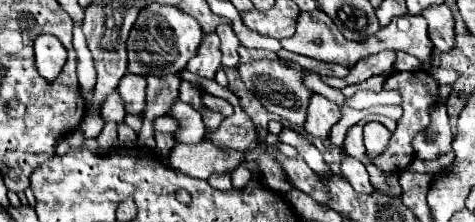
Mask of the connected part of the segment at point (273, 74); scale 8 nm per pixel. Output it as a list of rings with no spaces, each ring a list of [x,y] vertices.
[[[271,59],[239,63],[237,69],[239,69],[239,75],[241,75],[245,87],[263,103],[263,107],[267,111],[277,113],[279,117],[283,117],[285,121],[289,121],[293,125],[303,125],[311,91],[301,83],[299,71],[283,67],[279,61],[271,61]]]

